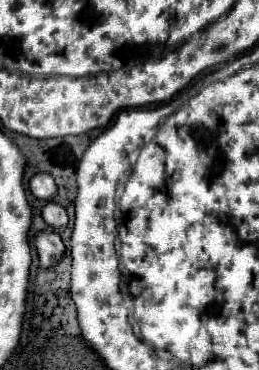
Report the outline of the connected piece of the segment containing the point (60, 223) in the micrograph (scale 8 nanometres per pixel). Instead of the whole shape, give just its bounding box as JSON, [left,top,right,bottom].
[41,202,69,228]

